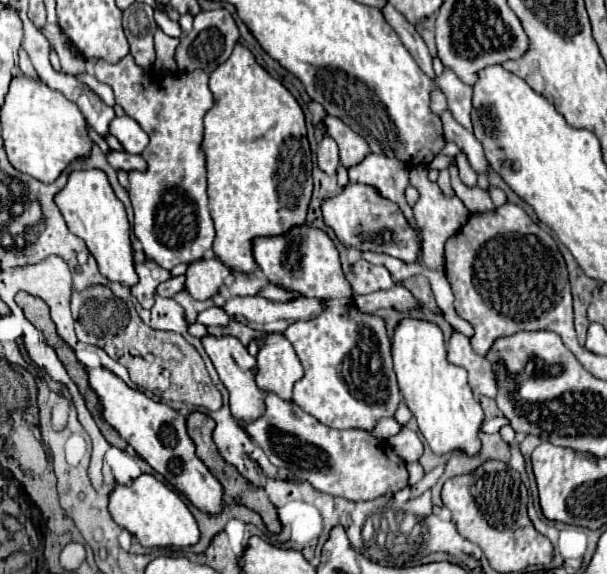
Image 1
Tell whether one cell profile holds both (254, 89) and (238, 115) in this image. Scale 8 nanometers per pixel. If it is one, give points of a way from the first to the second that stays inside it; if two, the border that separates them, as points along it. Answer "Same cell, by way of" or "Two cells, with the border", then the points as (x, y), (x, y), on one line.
Same cell, by way of (251, 103)

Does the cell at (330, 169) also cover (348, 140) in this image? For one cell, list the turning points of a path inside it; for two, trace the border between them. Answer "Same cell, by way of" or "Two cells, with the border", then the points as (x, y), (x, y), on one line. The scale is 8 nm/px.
Two cells, with the border (326, 136), (331, 136), (337, 142), (340, 153), (340, 164)

